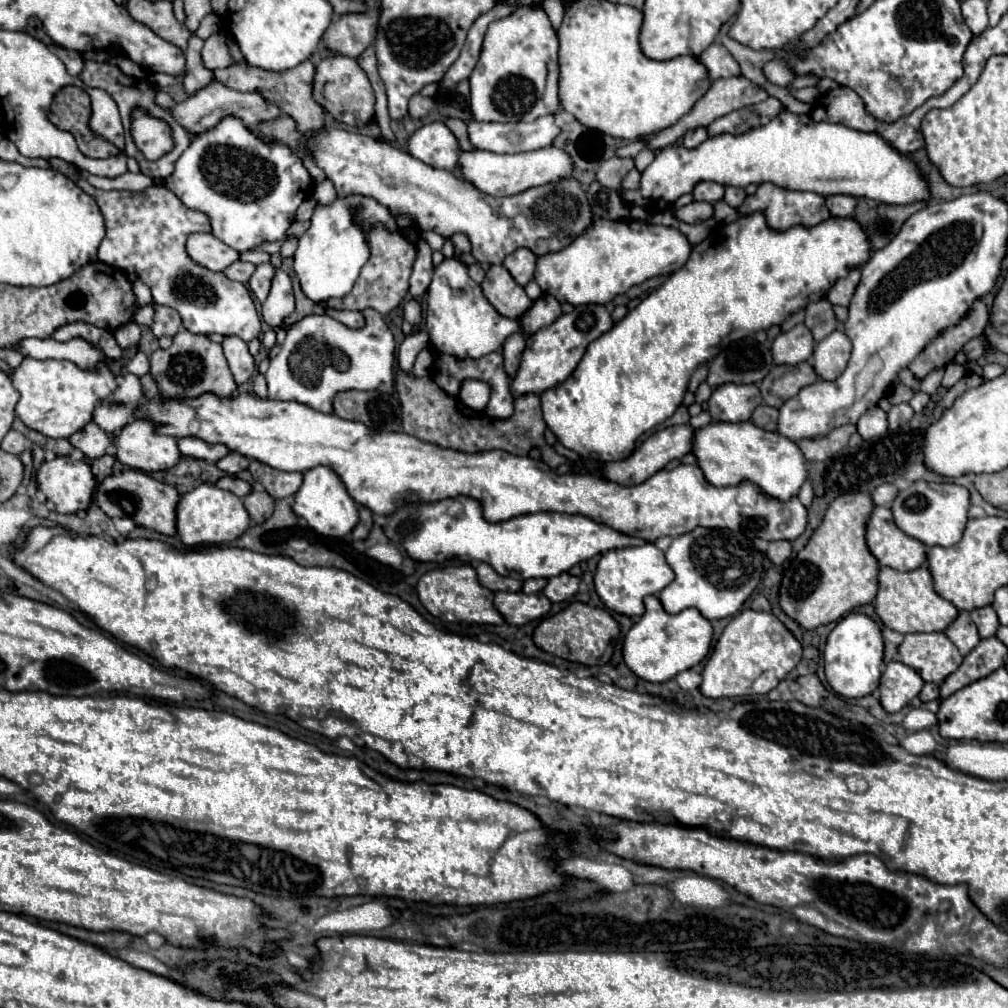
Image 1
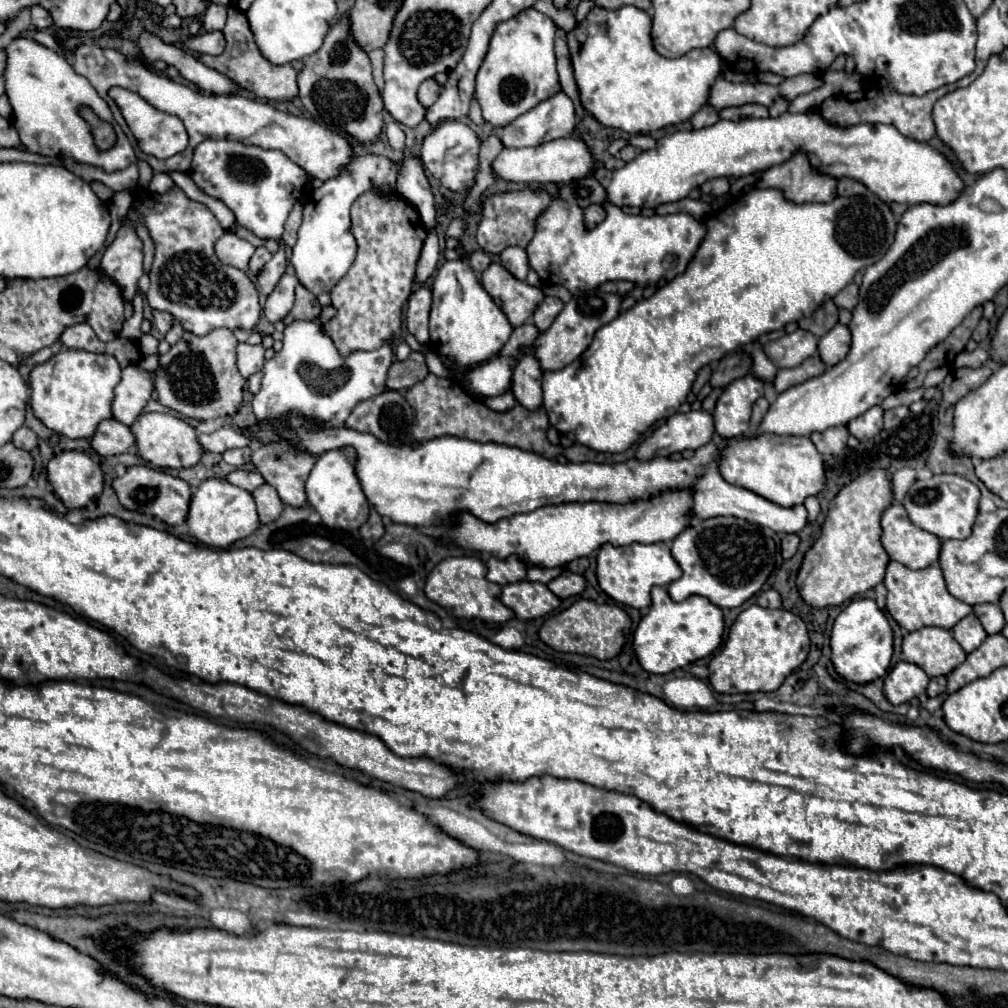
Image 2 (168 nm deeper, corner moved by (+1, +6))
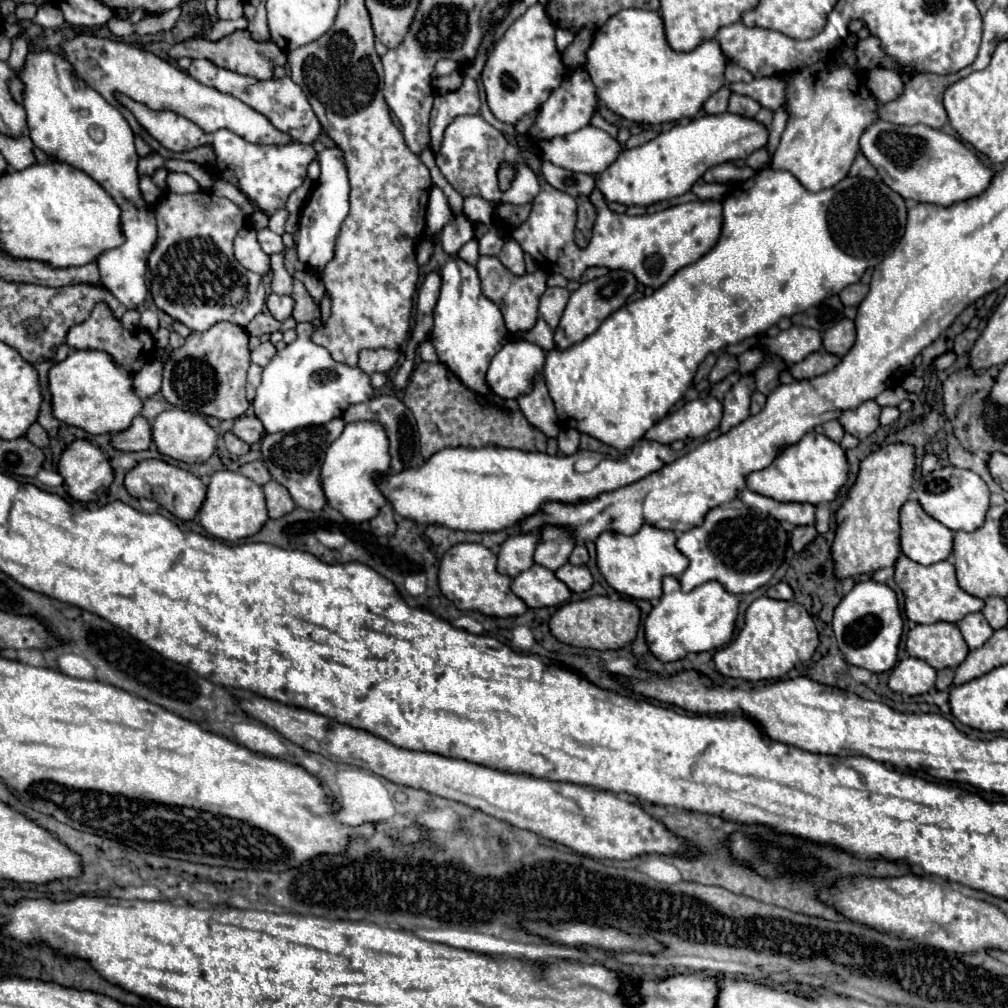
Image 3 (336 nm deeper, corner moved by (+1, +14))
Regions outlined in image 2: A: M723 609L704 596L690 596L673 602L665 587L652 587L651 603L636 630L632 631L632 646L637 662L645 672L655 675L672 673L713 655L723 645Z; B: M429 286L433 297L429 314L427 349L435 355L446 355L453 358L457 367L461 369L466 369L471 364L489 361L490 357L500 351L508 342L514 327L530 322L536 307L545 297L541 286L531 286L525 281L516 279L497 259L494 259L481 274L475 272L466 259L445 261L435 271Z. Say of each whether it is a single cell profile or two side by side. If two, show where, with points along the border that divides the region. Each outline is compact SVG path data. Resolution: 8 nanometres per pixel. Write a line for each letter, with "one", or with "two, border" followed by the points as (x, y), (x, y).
A: one
B: two, border (480, 274), (479, 280), (481, 285), (513, 327)

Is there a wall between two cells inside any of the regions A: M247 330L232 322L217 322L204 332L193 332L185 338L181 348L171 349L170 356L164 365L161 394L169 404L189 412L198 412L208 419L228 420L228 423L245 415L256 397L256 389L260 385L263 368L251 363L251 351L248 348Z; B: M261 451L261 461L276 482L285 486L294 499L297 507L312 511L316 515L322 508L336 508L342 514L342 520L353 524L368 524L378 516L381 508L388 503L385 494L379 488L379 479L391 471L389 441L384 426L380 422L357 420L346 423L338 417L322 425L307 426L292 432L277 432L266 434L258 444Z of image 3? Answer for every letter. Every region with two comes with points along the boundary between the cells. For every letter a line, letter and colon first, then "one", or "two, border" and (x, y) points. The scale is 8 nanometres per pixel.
A: two, border (251, 363), (246, 371), (246, 399), (250, 403)
B: two, border (347, 423), (338, 437), (327, 447), (320, 468), (321, 488), (328, 507)

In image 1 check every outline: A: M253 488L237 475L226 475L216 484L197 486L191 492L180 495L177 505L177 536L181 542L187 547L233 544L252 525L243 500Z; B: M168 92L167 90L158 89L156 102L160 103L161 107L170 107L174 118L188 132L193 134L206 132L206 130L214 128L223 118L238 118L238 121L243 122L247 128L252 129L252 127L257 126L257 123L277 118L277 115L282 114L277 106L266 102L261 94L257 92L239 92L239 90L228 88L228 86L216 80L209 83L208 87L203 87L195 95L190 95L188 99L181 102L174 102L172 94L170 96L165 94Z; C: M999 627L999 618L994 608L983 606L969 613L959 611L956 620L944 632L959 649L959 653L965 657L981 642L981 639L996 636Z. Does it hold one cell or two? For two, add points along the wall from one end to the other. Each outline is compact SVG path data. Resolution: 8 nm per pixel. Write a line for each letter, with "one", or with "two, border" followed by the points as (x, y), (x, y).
A: two, border (215, 484), (223, 489), (232, 491), (243, 499)
B: one
C: two, border (969, 613), (968, 615), (982, 638)

